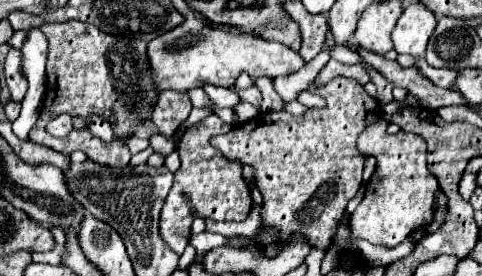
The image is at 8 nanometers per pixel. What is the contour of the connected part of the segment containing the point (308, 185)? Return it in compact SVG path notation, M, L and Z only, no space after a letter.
M337 76L325 86L317 86L315 82L309 84L309 90L313 94L319 94L327 100L327 106L323 108L309 108L303 116L291 116L287 112L263 112L255 116L253 120L239 124L231 128L231 132L215 136L211 140L213 146L217 146L229 160L241 160L243 164L249 164L255 168L255 182L257 188L263 194L263 222L265 226L275 226L281 230L281 248L287 244L287 240L301 232L309 238L309 242L317 248L327 248L341 212L345 210L347 202L357 194L361 186L361 174L363 166L367 162L367 156L359 152L357 138L359 134L373 122L379 120L379 104L375 98L371 98L363 84L359 84L353 78Z

